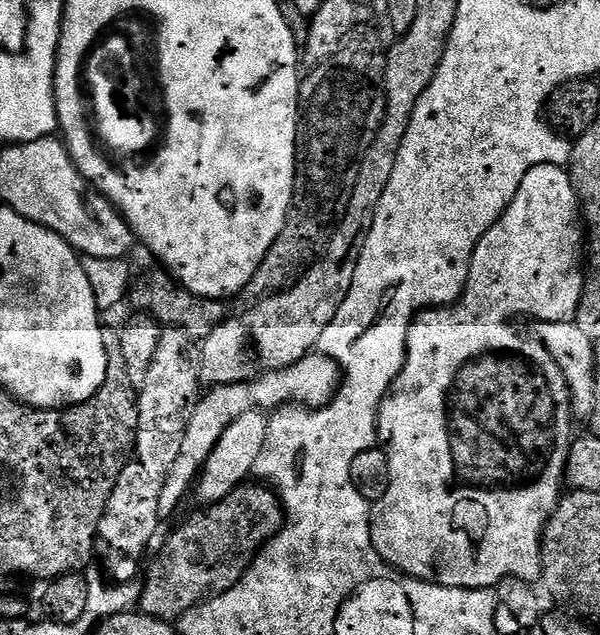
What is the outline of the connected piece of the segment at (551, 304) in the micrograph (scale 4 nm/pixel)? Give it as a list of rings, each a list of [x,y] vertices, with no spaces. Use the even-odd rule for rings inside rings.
[[[537,165],[524,175],[510,206],[502,212],[502,218],[486,232],[475,247],[470,260],[470,278],[466,290],[453,305],[435,307],[415,317],[408,331],[406,362],[389,393],[378,409],[378,435],[384,439],[384,448],[390,468],[390,486],[384,496],[373,502],[370,511],[370,534],[374,550],[394,566],[399,573],[414,577],[417,581],[430,581],[453,589],[494,589],[505,577],[534,583],[542,576],[542,530],[554,514],[564,493],[566,460],[570,443],[576,436],[576,418],[570,399],[570,388],[564,379],[564,371],[556,367],[556,359],[548,355],[537,339],[525,341],[512,322],[517,317],[535,317],[535,322],[568,321],[577,318],[578,304],[584,284],[584,229],[580,224],[580,206],[569,172],[560,165]]]

